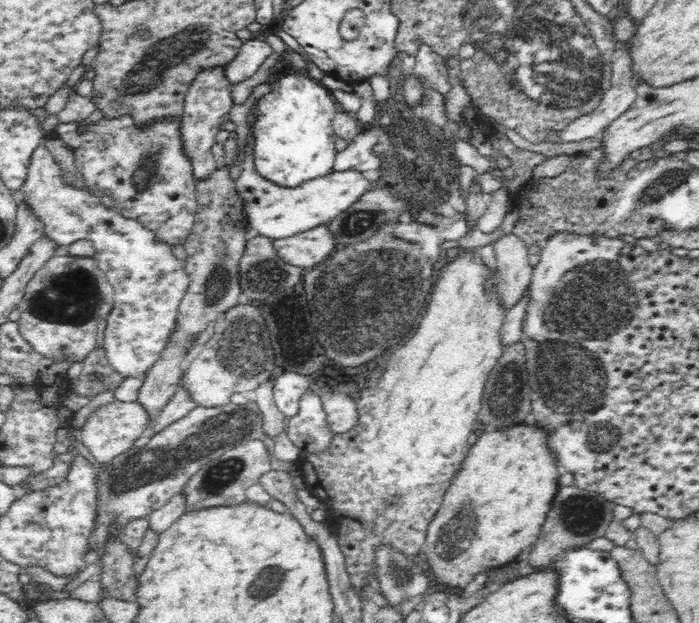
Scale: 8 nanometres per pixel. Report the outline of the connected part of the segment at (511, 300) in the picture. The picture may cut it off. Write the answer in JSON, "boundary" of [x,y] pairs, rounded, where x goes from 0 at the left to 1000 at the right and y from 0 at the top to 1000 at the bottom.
{"boundary":[[[734,372],[710,385],[705,400],[711,414],[710,440],[714,443],[708,467],[725,501],[757,462],[763,429],[755,416],[754,392]]]}

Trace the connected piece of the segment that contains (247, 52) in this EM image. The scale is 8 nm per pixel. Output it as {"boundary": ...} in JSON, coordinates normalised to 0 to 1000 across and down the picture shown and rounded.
{"boundary":[[[355,63],[342,75],[339,88],[322,104],[322,120],[332,136],[352,128],[365,116],[383,90],[389,87],[389,75],[381,66]]]}

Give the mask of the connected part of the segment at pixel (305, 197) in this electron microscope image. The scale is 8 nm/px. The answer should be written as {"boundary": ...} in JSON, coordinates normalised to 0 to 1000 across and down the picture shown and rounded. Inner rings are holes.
{"boundary":[[[356,215],[355,226],[345,263],[345,279],[336,289],[336,300],[351,324],[348,340],[351,340],[353,366],[359,377],[369,376],[398,385],[438,372],[443,366],[471,358],[479,347],[501,334],[518,311],[536,302],[536,291],[532,292],[518,284],[518,276],[511,273],[489,276],[476,273],[466,283],[438,291],[423,302],[405,300],[369,279],[362,254],[363,220],[359,215]]]}

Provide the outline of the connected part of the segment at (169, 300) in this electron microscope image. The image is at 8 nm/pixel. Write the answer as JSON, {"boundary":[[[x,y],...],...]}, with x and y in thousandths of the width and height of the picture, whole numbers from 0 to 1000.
{"boundary":[[[67,230],[54,233],[46,246],[40,283],[31,302],[23,308],[23,321],[34,323],[63,358],[63,380],[80,390],[87,404],[110,385],[127,385],[136,398],[134,417],[140,430],[150,437],[155,453],[162,459],[162,491],[153,507],[149,526],[149,555],[157,589],[172,599],[177,608],[206,605],[226,583],[230,567],[239,559],[245,536],[250,533],[255,491],[269,462],[270,446],[263,421],[247,408],[247,395],[229,384],[200,355],[176,348],[169,339],[153,334],[143,319],[122,303],[113,303],[103,294],[94,297],[89,287],[90,276],[67,239]]]}

